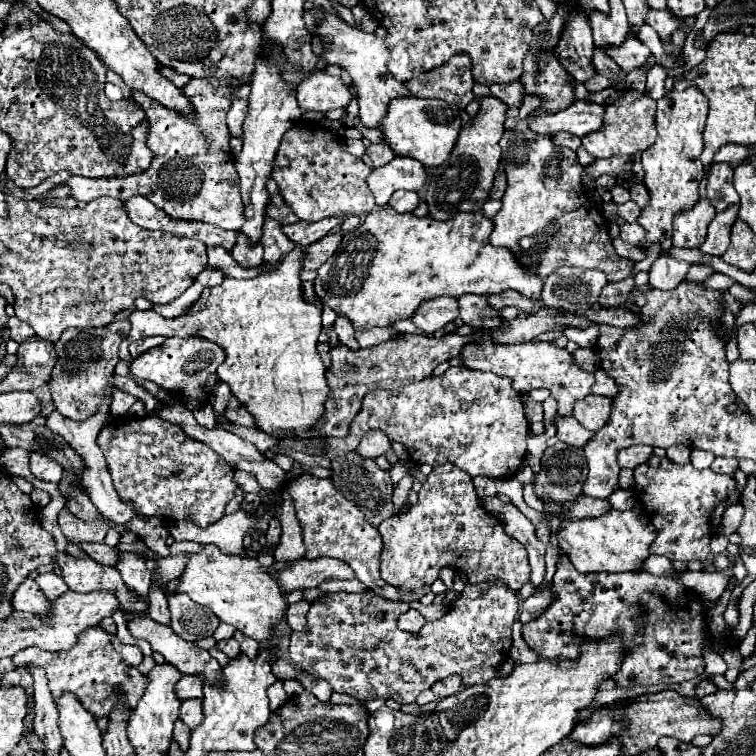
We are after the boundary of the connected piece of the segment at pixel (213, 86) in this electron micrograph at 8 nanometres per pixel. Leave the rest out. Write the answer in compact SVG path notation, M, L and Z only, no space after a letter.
M192 78L182 92L196 110L196 122L182 118L178 112L162 108L156 104L156 100L150 100L142 92L132 92L132 98L144 108L150 122L148 148L154 152L152 166L142 174L132 174L126 178L72 176L64 180L64 184L70 188L70 196L80 202L90 202L102 196L112 196L118 200L144 196L156 208L164 210L176 220L196 220L226 230L240 230L244 224L244 204L240 200L240 182L234 156L228 146L230 132L226 126L226 112L238 88L240 84L236 80L230 86L220 78Z

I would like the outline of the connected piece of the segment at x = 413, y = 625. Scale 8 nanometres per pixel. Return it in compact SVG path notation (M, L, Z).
M408 610L398 618L398 628L408 634L418 634L424 624L426 624L426 620L418 610Z

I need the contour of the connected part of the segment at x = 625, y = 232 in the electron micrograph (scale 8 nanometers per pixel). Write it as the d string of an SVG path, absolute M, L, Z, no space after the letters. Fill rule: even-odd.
M624 222L620 226L620 238L626 240L628 244L636 244L638 246L642 242L642 238L644 238L644 228L640 224L628 224L628 222Z

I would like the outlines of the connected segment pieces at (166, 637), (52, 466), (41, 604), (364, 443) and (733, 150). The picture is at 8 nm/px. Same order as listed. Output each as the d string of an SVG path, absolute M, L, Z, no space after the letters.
M136 616L128 620L128 630L136 638L144 638L152 644L154 652L160 652L168 664L182 674L198 674L206 684L216 684L220 678L220 664L208 650L198 648L194 642L182 640L170 626L162 626L148 616Z
M32 452L30 454L30 472L46 482L60 482L64 468L60 468L60 464L56 464L56 460L40 454L40 452Z
M26 578L26 580L18 586L18 590L14 592L12 606L14 606L14 610L32 612L32 614L36 614L36 616L48 620L52 602L40 592L38 584L36 584L32 578Z
M370 430L362 436L358 452L364 458L378 458L382 454L386 454L392 448L392 442L388 440L388 436L384 436L384 432L380 430Z
M726 144L724 148L720 148L720 152L716 152L714 162L726 162L732 168L736 168L746 156L750 156L750 146L738 146L738 144Z

